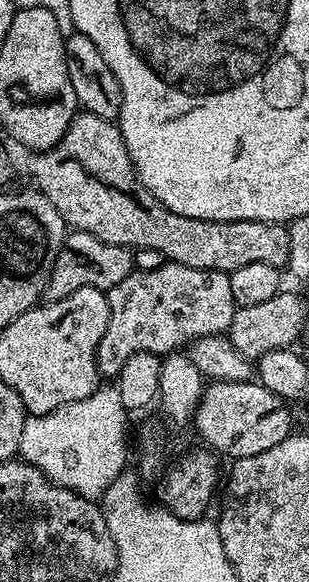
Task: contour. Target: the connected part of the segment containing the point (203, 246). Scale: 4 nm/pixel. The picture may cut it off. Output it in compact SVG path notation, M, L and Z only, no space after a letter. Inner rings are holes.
M86 112L76 113L74 120L69 124L69 128L65 132L65 136L61 136L61 140L52 150L45 150L34 155L35 158L31 162L31 174L35 177L34 185L40 192L51 201L53 208L57 208L57 212L61 212L61 216L66 220L68 227L76 230L84 230L93 236L97 236L97 240L101 240L110 246L126 246L132 251L141 248L153 248L156 252L161 252L164 259L176 262L182 266L189 268L201 268L202 270L221 270L230 272L237 268L242 268L244 264L273 264L274 266L283 268L288 265L290 260L290 232L288 227L281 222L262 222L261 220L237 220L236 222L214 222L213 220L201 220L200 218L190 218L189 216L181 216L177 212L173 212L169 208L165 208L165 204L161 204L149 191L141 184L141 180L135 175L135 166L131 163L131 157L127 155L125 148L125 140L121 136L118 125L109 120L101 120L101 116L93 116Z

